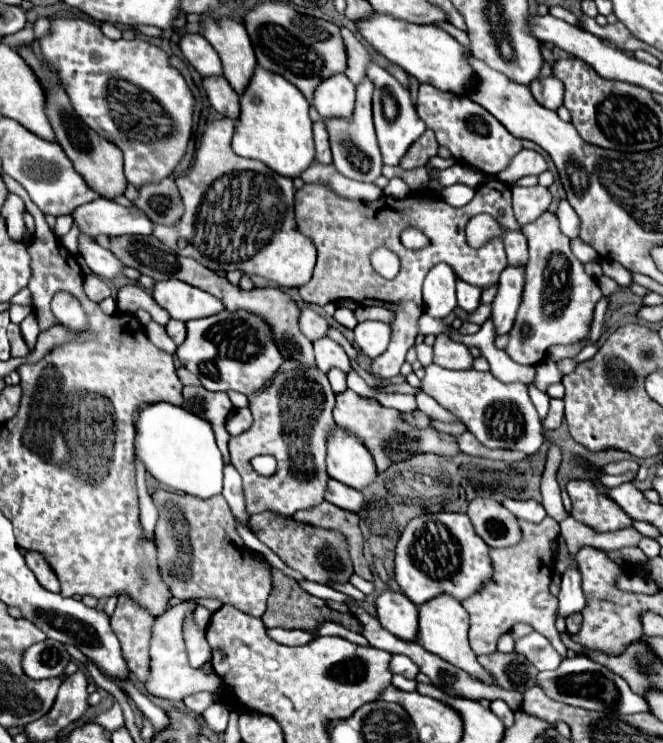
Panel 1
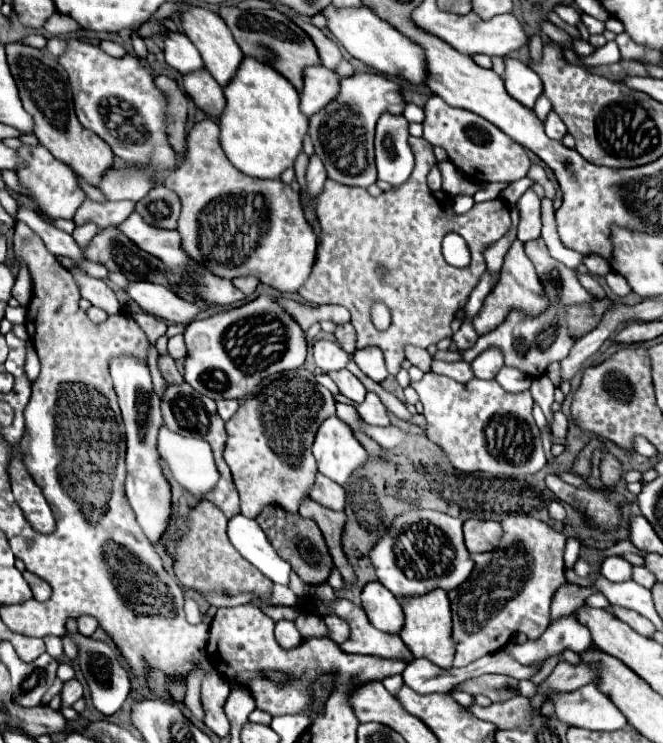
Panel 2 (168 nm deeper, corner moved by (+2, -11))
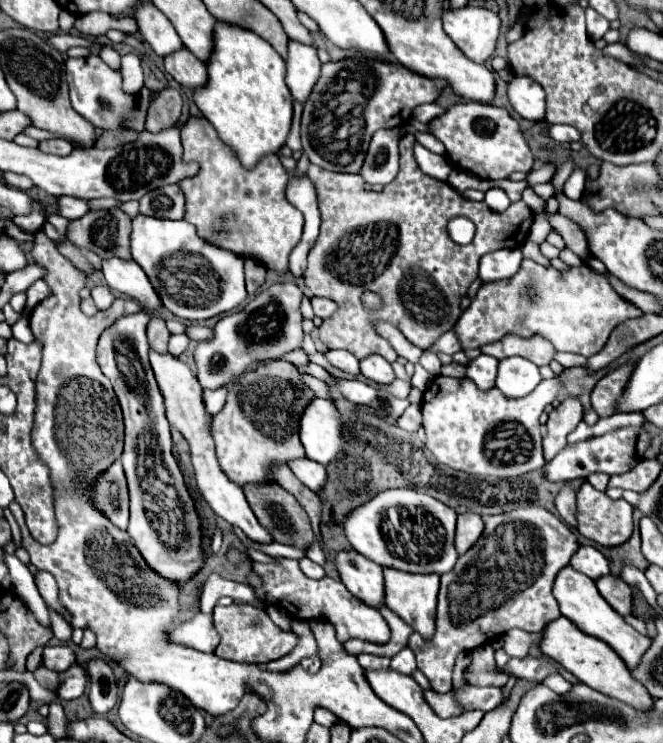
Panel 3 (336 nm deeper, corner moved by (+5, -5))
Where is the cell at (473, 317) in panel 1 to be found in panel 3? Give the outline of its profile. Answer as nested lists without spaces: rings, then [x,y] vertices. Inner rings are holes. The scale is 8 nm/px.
[[[524,259],[514,277],[484,283],[478,289],[470,307],[454,325],[454,331],[462,343],[462,349],[478,349],[508,333],[522,337],[532,337],[538,333],[558,351],[590,357],[604,347],[608,335],[618,323],[640,315],[644,313],[636,305],[622,299],[604,275],[594,273],[586,265],[572,267],[562,273],[554,267],[542,267],[530,259]]]

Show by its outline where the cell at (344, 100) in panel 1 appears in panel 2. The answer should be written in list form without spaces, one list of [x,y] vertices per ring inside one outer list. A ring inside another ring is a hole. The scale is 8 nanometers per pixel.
[[[313,65],[305,67],[303,71],[303,89],[301,89],[301,111],[309,117],[317,113],[333,95],[337,93],[337,83],[339,77],[323,67],[323,65]]]

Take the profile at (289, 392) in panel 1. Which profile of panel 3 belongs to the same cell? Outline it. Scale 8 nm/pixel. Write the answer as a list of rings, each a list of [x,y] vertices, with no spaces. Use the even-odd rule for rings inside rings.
[[[268,361],[264,365],[258,365],[254,371],[244,373],[238,381],[228,385],[228,401],[224,409],[214,415],[212,423],[212,437],[216,441],[216,453],[218,463],[226,477],[234,481],[236,485],[244,487],[248,483],[268,483],[272,481],[272,465],[276,463],[290,463],[294,459],[302,459],[306,453],[302,449],[300,437],[298,437],[298,419],[302,415],[302,409],[314,401],[316,393],[304,385],[302,373],[288,361]]]

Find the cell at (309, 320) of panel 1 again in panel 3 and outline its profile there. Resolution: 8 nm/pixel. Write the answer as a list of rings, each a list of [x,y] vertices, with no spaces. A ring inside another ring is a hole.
[[[328,349],[328,351],[324,353],[324,357],[326,357],[326,361],[328,361],[330,365],[334,365],[334,367],[338,367],[338,369],[350,373],[350,375],[358,375],[358,373],[360,373],[358,359],[356,359],[352,353],[346,353],[346,351],[342,351],[342,349]]]

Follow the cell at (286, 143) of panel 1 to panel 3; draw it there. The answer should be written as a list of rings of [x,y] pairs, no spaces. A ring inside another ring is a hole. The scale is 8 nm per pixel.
[[[216,23],[214,33],[214,55],[208,61],[208,85],[194,91],[194,101],[202,115],[214,125],[220,141],[238,157],[242,167],[254,169],[258,161],[270,153],[280,153],[292,125],[292,95],[286,85],[286,63],[274,53],[268,41],[262,41],[256,33],[238,29],[234,25]]]

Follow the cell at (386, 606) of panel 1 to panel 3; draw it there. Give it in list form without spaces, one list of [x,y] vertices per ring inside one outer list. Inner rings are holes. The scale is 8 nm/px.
[[[350,549],[338,553],[336,567],[342,583],[354,597],[374,609],[384,605],[384,577],[380,565],[368,561],[366,557]]]

